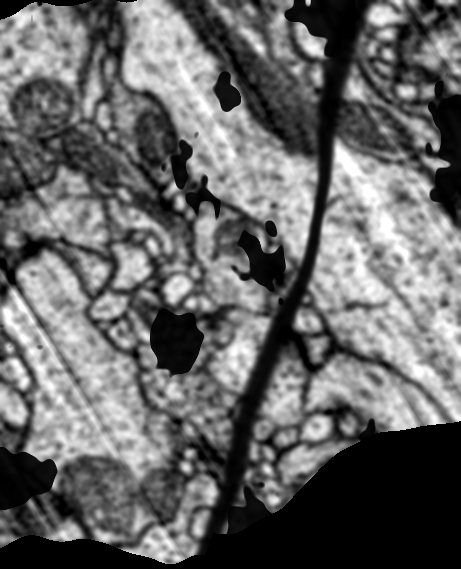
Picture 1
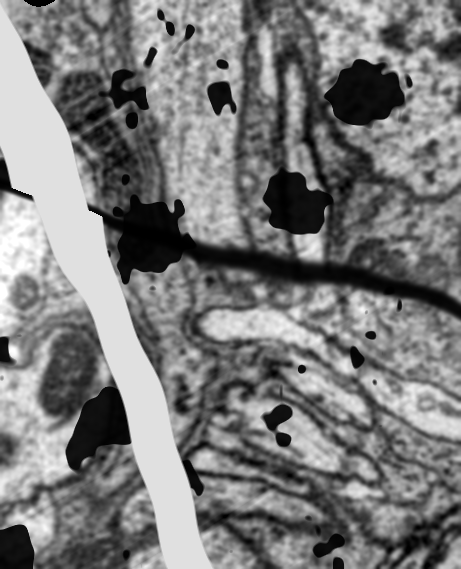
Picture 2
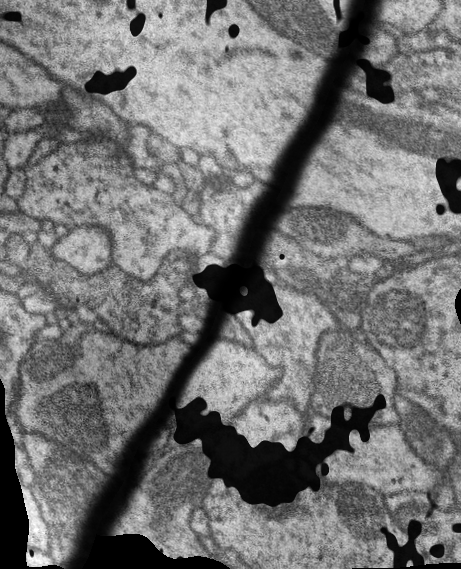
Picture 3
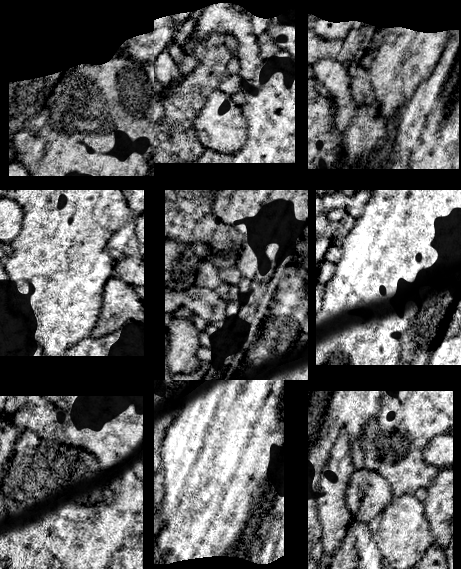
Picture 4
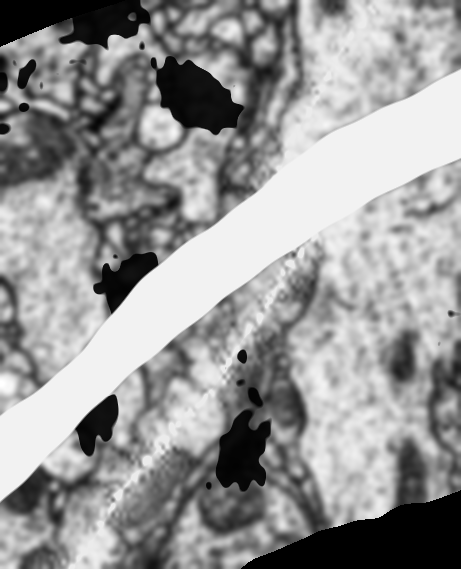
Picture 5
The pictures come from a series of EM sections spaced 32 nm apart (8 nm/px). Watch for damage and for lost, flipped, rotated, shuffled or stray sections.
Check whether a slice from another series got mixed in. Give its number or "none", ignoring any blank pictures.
2

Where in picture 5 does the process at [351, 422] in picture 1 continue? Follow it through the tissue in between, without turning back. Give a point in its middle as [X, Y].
[252, 25]

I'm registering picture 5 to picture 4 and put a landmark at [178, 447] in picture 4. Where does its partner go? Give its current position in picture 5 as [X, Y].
[316, 451]

